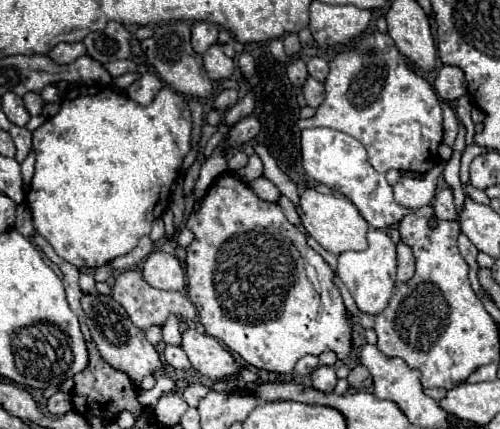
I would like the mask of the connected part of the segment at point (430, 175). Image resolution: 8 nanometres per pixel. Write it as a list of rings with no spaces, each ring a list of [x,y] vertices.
[[[441,160],[435,165],[421,180],[403,176],[395,186],[395,202],[409,208],[409,210],[419,210],[427,204],[431,204],[433,196],[436,194],[436,185],[445,167],[445,160]]]

